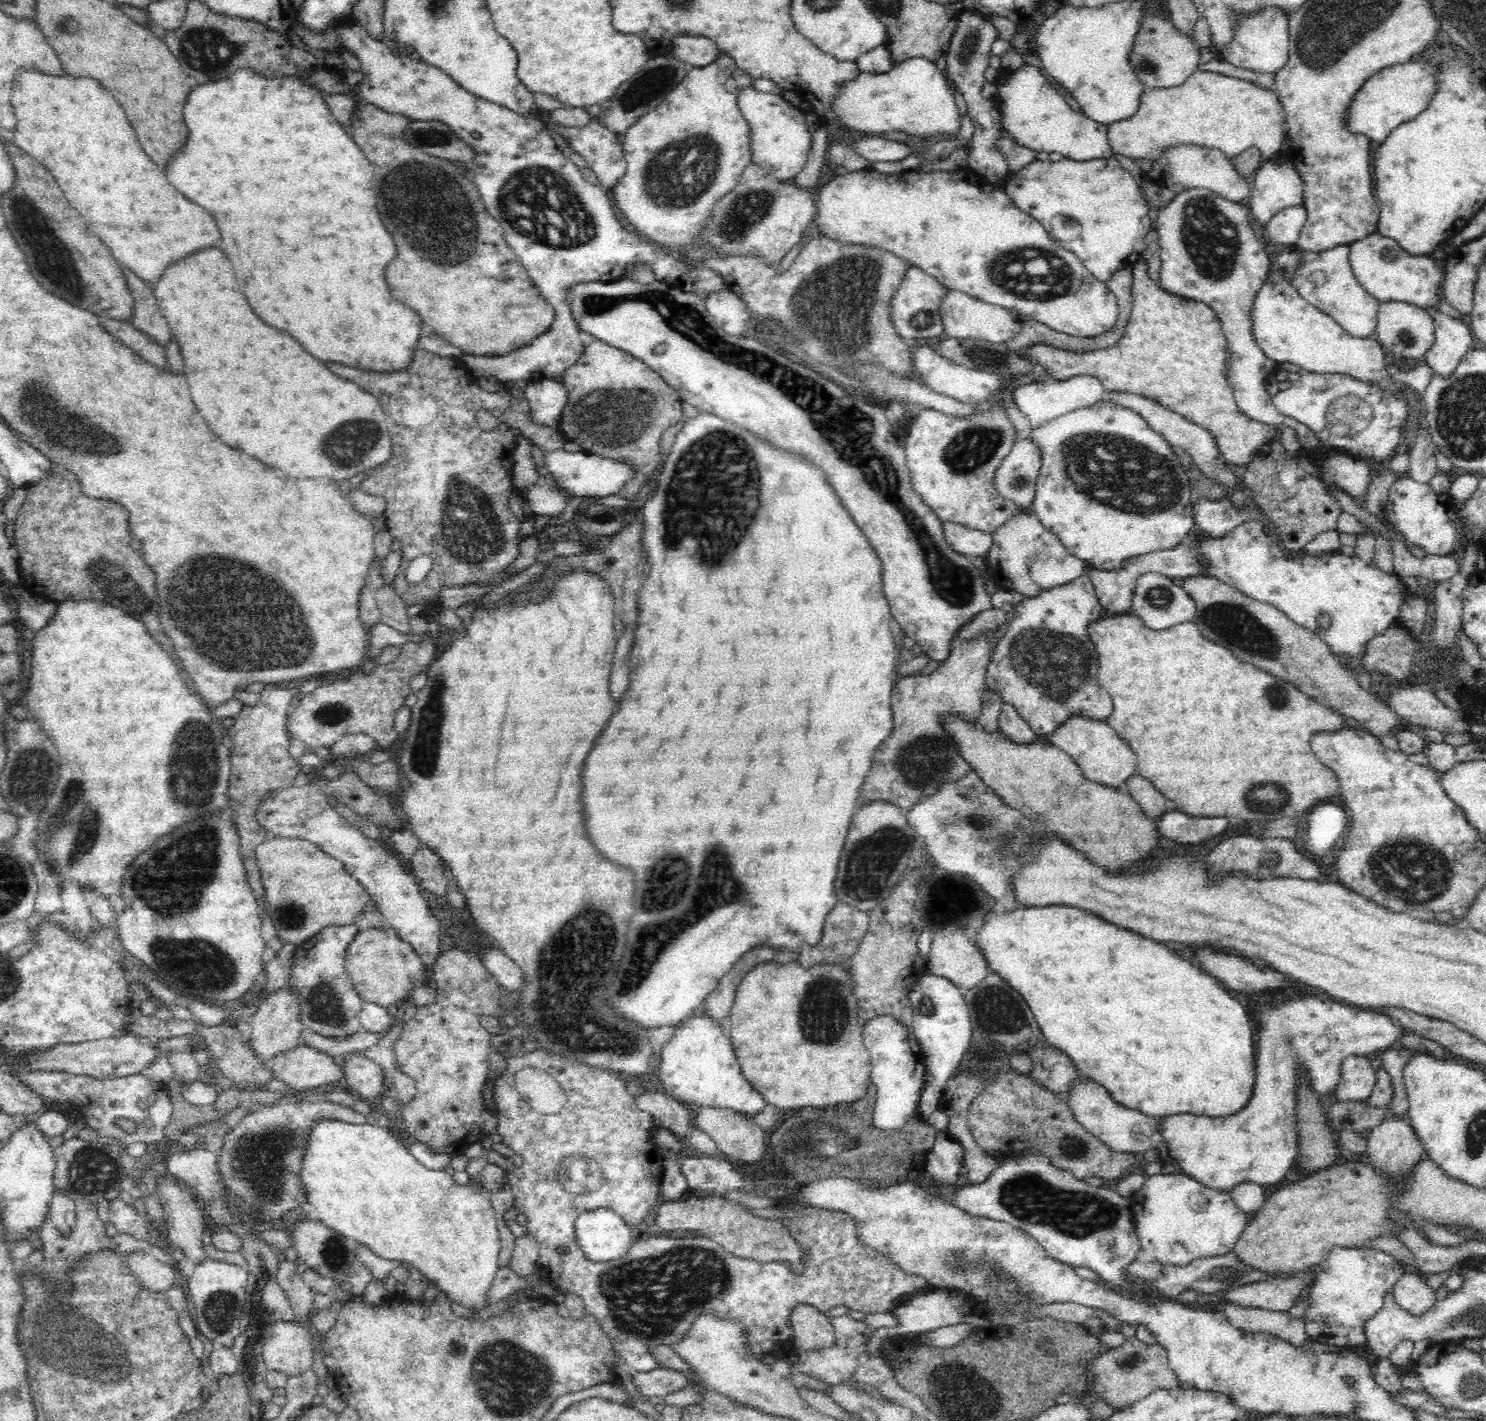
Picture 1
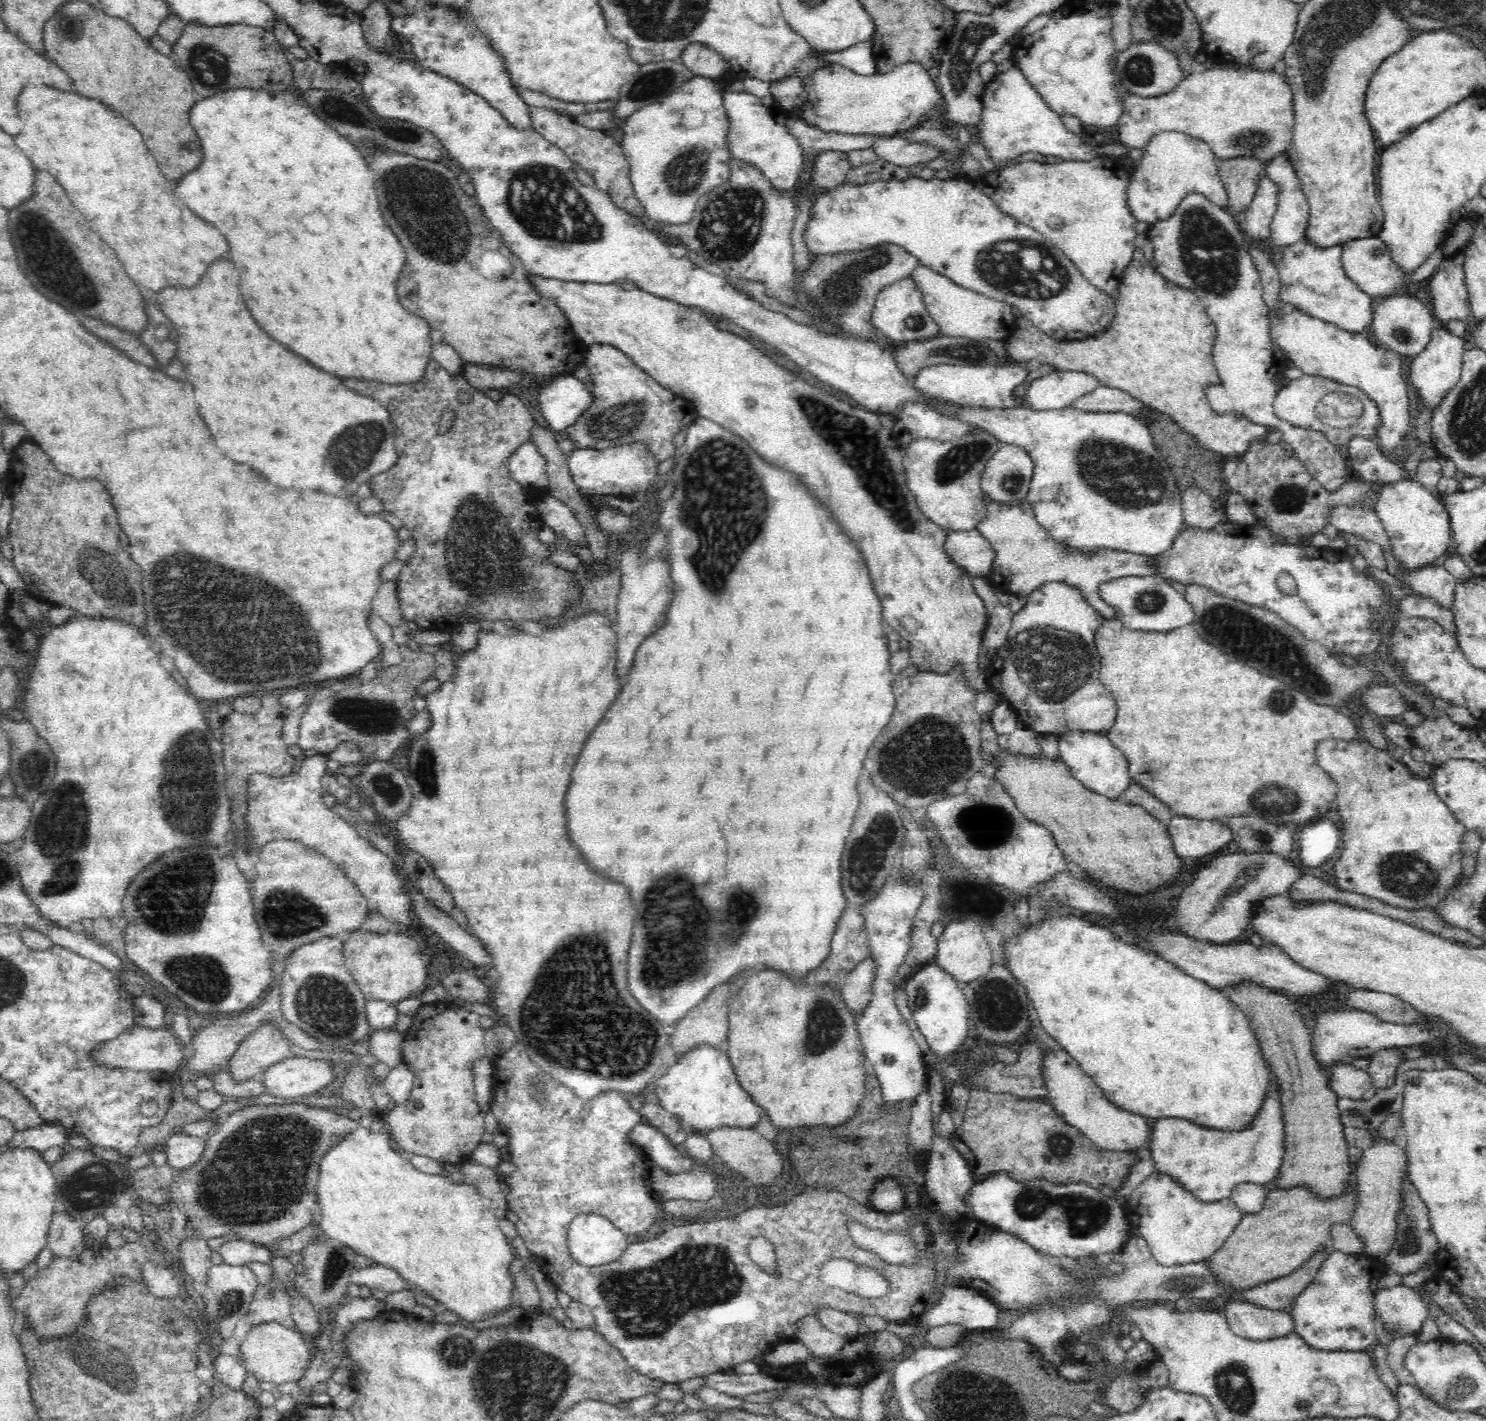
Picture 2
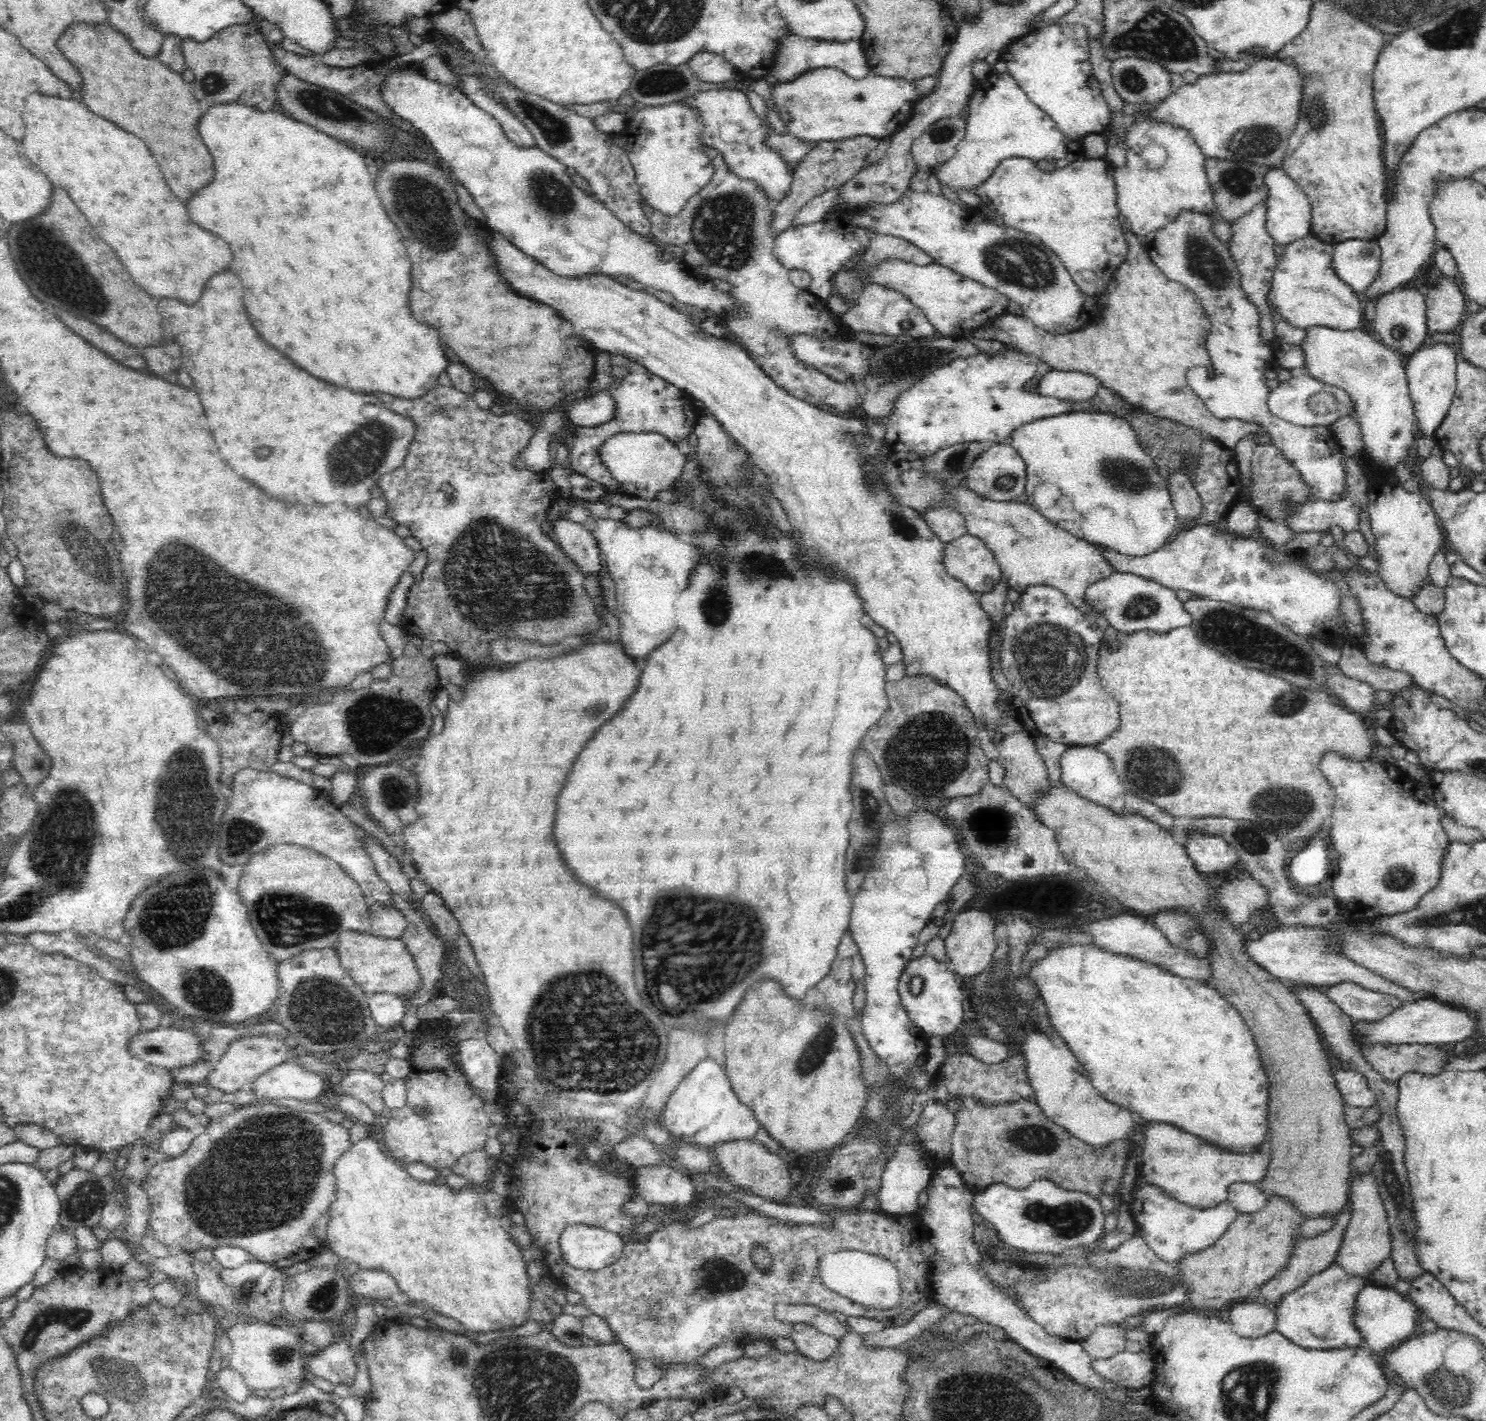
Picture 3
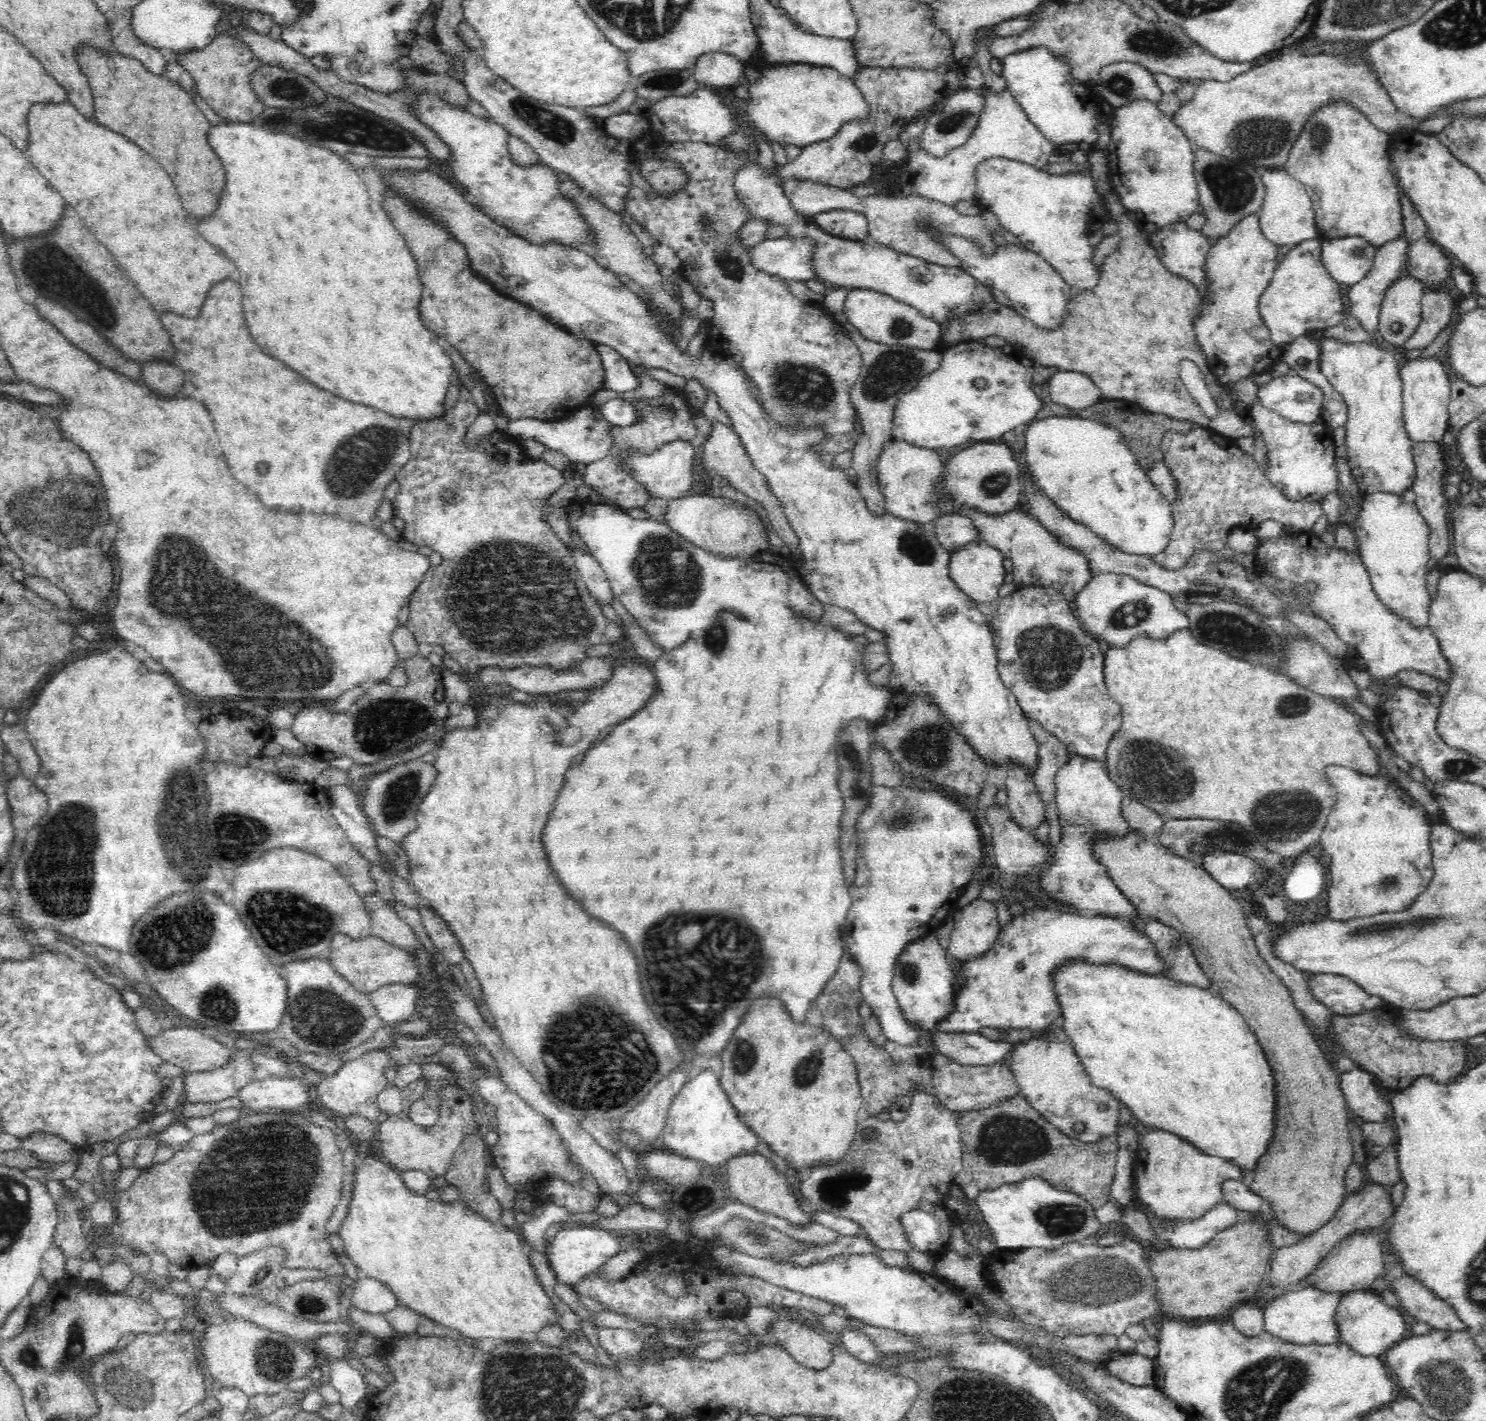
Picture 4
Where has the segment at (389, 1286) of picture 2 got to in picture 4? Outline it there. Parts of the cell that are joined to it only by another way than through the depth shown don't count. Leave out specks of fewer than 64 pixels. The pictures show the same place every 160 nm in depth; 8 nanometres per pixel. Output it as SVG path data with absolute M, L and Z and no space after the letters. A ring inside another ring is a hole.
M361 1276L353 1285L351 1304L366 1314L388 1314L397 1304L394 1292L382 1281Z

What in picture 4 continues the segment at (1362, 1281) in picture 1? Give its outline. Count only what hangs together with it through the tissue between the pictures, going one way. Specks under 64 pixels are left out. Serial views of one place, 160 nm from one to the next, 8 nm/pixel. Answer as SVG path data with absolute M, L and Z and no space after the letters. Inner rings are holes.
M1308 1285L1288 1288L1288 1291L1272 1299L1264 1310L1265 1330L1294 1344L1334 1344L1342 1341L1337 1324L1337 1309L1344 1294L1326 1292Z

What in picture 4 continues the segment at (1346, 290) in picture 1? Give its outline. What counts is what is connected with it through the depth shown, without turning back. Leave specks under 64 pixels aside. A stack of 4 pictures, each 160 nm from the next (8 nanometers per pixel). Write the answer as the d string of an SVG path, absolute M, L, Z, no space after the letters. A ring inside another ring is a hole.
M1318 237L1293 246L1280 259L1268 289L1262 294L1258 310L1264 324L1270 331L1270 338L1276 345L1296 340L1299 336L1316 330L1338 326L1346 318L1347 308L1340 295L1339 283L1330 276L1322 263L1323 239Z

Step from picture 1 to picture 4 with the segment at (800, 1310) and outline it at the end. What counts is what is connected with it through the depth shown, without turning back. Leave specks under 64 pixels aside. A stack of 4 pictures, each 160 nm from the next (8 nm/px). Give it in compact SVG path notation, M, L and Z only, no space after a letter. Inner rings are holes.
M788 1320L772 1324L769 1333L774 1336L774 1344L786 1349L802 1366L812 1369L830 1366L835 1339L803 1323Z

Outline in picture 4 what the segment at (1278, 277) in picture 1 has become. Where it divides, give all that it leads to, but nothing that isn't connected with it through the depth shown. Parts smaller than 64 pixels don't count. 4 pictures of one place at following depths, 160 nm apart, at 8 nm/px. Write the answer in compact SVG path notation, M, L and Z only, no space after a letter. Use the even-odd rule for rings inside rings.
M1320 337L1320 368L1322 374L1330 381L1330 384L1338 391L1346 405L1348 405L1348 422L1345 426L1345 439L1347 446L1347 463L1350 465L1350 472L1358 489L1361 490L1361 495L1366 496L1368 494L1374 494L1374 492L1388 492L1389 494L1396 494L1397 496L1403 496L1404 492L1412 488L1416 478L1416 465L1414 465L1414 459L1412 459L1412 446L1414 442L1408 438L1406 429L1404 429L1404 417L1402 417L1402 379L1400 378L1401 360L1397 354L1390 354L1386 352L1386 349L1377 347L1370 342L1342 342L1334 337Z

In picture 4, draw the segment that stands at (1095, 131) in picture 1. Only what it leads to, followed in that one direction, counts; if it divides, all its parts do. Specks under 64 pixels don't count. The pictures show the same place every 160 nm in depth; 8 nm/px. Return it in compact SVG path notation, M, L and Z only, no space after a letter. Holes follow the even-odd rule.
M983 87L979 92L984 97L985 103L970 138L942 158L928 154L917 145L911 148L908 162L892 164L894 176L890 180L890 188L888 192L880 195L892 197L920 195L954 207L958 201L969 201L975 198L976 166L984 160L1004 157L1042 169L1048 164L1050 156L1062 151L1030 121L1030 117L1026 115L1022 106L1018 105L1010 89L1006 88L998 93L994 89Z

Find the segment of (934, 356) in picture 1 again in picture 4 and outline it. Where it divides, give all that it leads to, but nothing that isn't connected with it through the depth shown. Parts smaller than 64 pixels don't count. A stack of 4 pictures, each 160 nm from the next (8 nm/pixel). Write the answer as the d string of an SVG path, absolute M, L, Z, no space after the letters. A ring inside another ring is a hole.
M1009 344L1005 347L989 347L988 345L985 345L984 350L966 350L966 352L956 352L954 348L949 350L949 347L946 347L941 366L931 373L928 373L928 376L924 376L924 378L916 384L916 388L912 388L910 392L904 393L896 403L893 418L893 439L907 442L918 448L930 448L942 452L942 450L948 450L949 448L952 448L952 446L959 446L968 441L976 442L976 440L994 440L994 438L1004 441L1004 434L1006 434L1006 432L1016 430L1016 428L1020 428L1022 424L1028 424L1028 422L1031 423L1032 420L1039 418L1040 416L1038 416L1038 412L1042 410L1044 404L1042 400L1038 398L1038 394L1032 390L1033 386L1031 384L1031 379L1032 376L1034 376L1034 363L1025 355L1020 354L1019 350L1018 352L1016 352L1016 350L1018 349L1013 344Z

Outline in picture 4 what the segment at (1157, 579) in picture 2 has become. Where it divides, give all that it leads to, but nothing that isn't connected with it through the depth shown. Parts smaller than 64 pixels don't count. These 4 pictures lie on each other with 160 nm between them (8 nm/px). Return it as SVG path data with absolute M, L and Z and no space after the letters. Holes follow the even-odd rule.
M1104 573L1098 576L1094 575L1092 580L1082 589L1082 592L1078 593L1073 606L1074 609L1078 610L1079 620L1088 634L1096 640L1104 639L1110 647L1126 648L1126 645L1136 635L1141 634L1162 640L1177 630L1188 628L1189 624L1188 616L1176 608L1170 593L1144 584L1127 574Z

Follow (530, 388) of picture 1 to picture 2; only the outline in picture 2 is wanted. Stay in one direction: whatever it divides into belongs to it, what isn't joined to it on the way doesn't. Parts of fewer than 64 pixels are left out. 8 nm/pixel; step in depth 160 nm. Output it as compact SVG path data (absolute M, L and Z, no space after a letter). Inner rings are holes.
M572 374L556 375L538 387L540 414L554 432L563 431L587 411L594 393Z

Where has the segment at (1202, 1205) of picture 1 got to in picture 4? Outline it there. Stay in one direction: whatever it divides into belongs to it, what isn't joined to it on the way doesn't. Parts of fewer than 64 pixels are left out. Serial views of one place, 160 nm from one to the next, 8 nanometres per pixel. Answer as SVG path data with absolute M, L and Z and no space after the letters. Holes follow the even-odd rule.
M1221 1200L1204 1216L1196 1220L1161 1220L1152 1210L1140 1203L1135 1203L1138 1211L1143 1212L1152 1230L1156 1232L1156 1241L1165 1242L1164 1251L1169 1249L1190 1249L1206 1247L1219 1232L1238 1222L1240 1212Z

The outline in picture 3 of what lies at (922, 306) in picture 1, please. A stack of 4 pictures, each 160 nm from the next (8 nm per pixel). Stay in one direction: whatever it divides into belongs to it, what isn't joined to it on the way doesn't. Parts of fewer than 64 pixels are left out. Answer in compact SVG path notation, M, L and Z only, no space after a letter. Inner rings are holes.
M869 284L856 300L856 306L843 313L842 324L852 332L862 330L875 334L892 336L932 337L935 326L927 319L923 310L918 308L906 295L880 284Z

